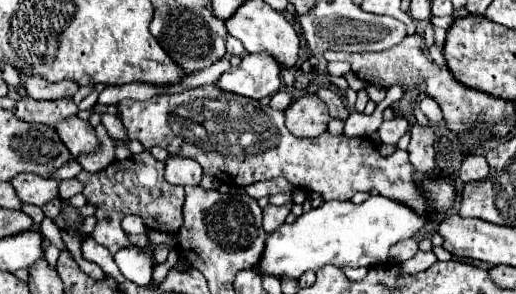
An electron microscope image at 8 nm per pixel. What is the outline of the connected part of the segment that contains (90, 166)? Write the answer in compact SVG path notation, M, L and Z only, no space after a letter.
M102 124L96 126L96 136L98 136L102 148L98 148L98 152L94 152L94 154L84 154L84 156L76 158L82 164L82 168L92 174L108 168L114 162L114 144Z

